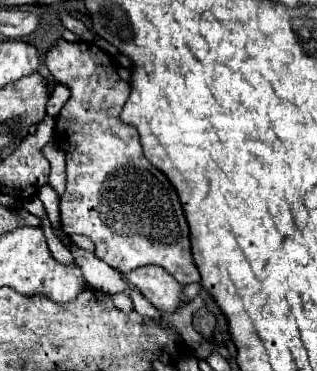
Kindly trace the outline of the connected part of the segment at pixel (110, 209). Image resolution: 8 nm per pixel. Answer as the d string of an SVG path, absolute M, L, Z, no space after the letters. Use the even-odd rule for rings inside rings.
M60 38L46 54L46 66L54 80L72 92L56 118L54 134L54 140L66 152L68 174L68 186L60 198L62 230L68 236L88 236L94 242L96 258L122 274L146 264L158 264L180 284L200 282L178 192L146 160L138 130L120 120L130 84L118 76L116 64L94 42L72 44Z

